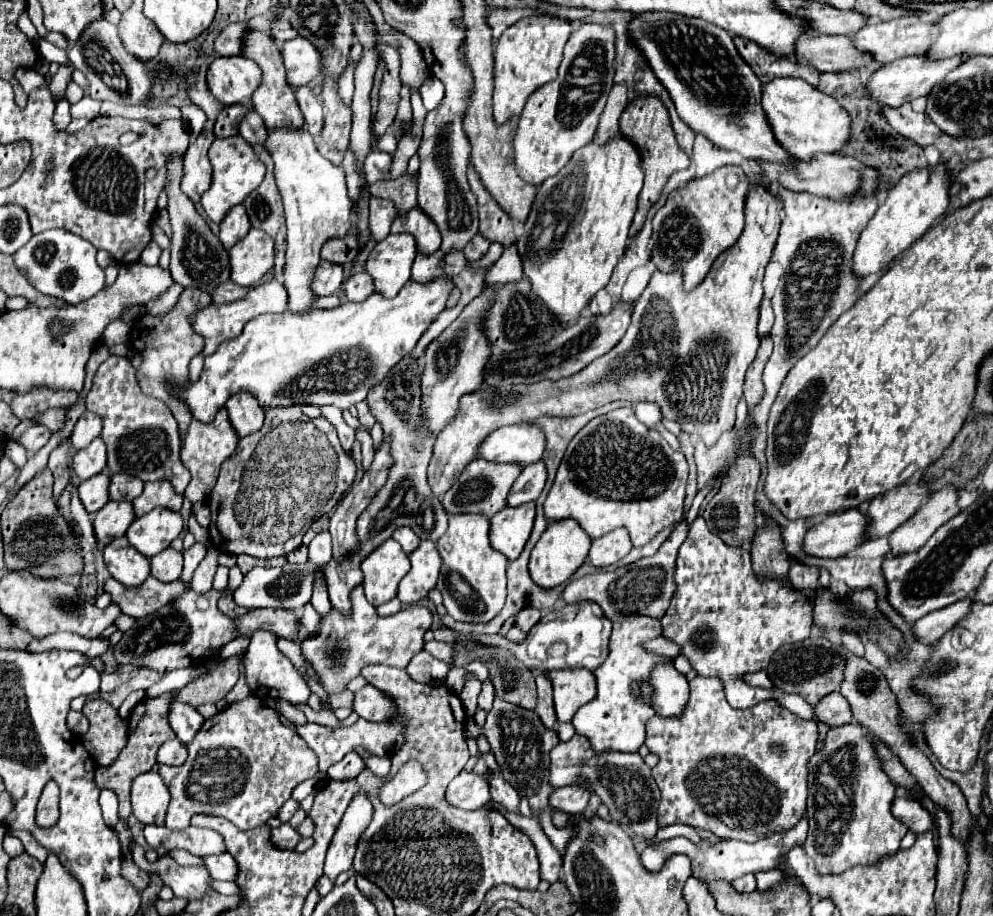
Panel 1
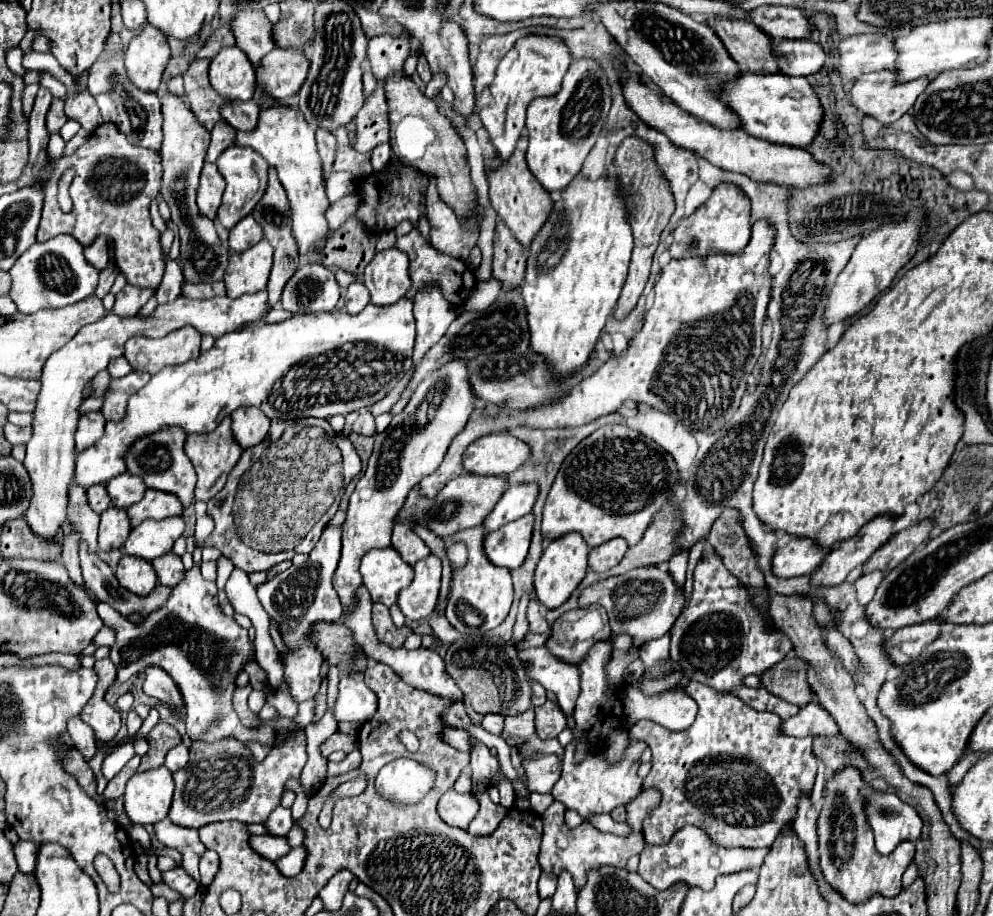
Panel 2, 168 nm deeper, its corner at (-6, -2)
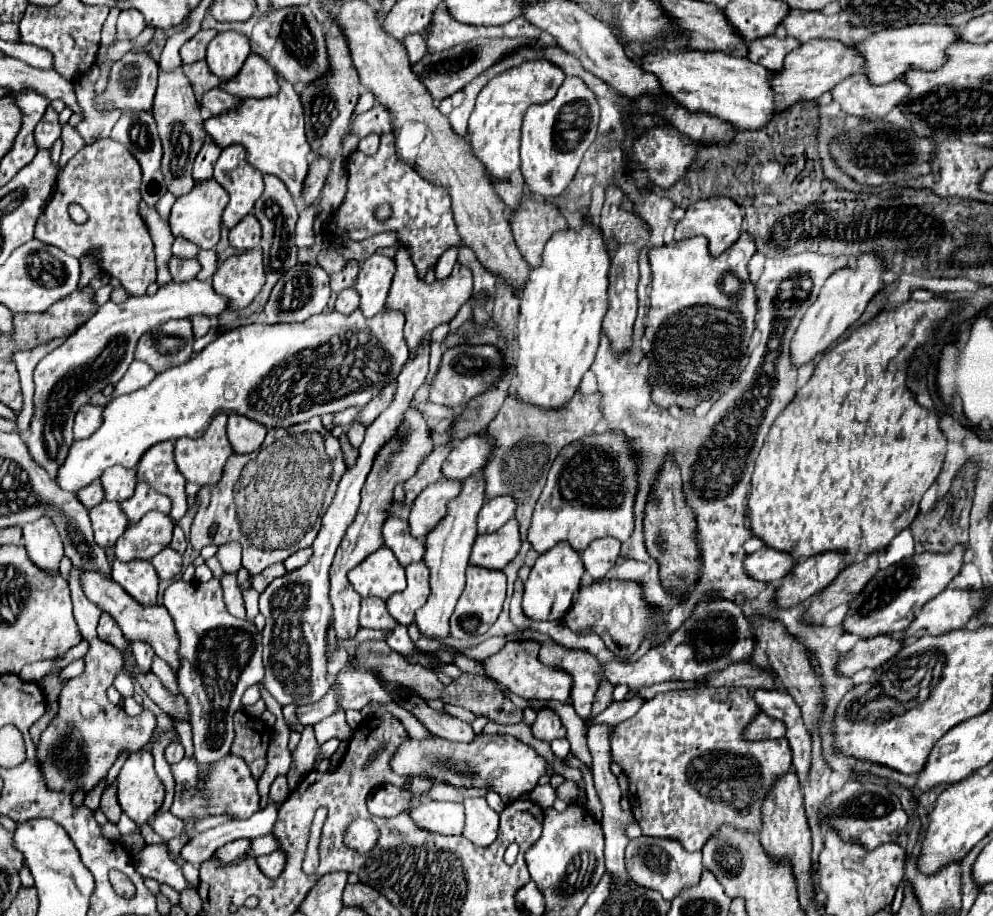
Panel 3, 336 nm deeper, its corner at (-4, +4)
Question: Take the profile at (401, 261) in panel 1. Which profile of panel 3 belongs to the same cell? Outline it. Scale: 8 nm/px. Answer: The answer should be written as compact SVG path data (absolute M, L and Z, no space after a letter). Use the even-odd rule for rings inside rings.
M372 254L362 262L354 288L360 294L360 308L366 318L372 318L380 310L384 310L394 278L394 268L394 260L384 254Z

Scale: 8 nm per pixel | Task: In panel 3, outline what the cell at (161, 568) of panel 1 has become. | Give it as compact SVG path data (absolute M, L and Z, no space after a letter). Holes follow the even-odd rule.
M166 546L162 552L158 552L150 562L162 580L174 580L182 572L182 556L176 550L172 550L170 546Z

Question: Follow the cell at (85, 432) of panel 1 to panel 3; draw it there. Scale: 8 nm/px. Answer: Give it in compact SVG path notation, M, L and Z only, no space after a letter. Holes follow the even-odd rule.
M84 404L78 414L76 414L76 422L74 422L74 438L82 440L92 436L100 424L102 424L102 406L96 404Z

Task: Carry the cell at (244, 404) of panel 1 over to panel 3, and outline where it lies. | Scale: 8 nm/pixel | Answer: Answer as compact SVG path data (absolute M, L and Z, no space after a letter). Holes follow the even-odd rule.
M230 414L228 416L228 440L236 454L256 452L266 436L266 428L248 416Z

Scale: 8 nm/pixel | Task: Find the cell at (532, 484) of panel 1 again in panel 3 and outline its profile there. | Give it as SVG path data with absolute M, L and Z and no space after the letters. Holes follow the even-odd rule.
M498 496L494 500L488 500L482 506L482 512L478 512L478 532L496 532L514 516L514 508L516 504L514 500L510 500L510 496Z

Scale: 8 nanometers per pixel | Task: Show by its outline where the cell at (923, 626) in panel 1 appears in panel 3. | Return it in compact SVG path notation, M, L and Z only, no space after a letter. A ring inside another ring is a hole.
M874 636L870 640L858 640L858 644L846 652L838 664L838 672L852 676L862 668L878 668L892 660L902 650L902 640L898 636Z

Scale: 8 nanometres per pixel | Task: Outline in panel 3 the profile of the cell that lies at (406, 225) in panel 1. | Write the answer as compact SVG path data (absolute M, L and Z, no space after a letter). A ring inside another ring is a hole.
M396 248L394 260L396 260L398 270L396 270L390 294L388 294L386 308L404 312L404 316L406 316L404 332L406 332L408 348L412 352L420 344L420 340L424 338L426 332L434 330L438 324L450 322L456 316L456 312L460 310L460 306L472 296L472 272L466 266L462 266L460 262L456 262L454 272L446 280L434 280L432 284L428 284L426 280L418 280L414 262L410 260L410 252L406 252L406 248Z

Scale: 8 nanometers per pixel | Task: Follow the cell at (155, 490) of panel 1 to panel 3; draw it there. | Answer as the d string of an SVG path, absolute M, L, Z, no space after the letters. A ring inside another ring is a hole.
M138 482L134 496L124 500L124 502L120 502L120 508L128 516L128 520L134 524L134 522L138 522L150 510L158 510L162 514L170 514L172 504L170 504L168 496L158 494L146 482Z

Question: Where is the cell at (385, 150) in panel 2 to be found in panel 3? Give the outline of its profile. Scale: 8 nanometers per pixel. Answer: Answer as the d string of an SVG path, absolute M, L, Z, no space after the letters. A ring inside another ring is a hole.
M370 134L370 136L366 136L366 138L360 140L358 150L364 152L364 154L368 154L368 156L372 156L374 152L378 152L378 146L380 146L380 138L376 134Z

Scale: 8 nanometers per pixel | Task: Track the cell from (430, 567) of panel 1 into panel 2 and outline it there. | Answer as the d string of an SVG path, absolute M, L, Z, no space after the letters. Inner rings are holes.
M434 554L414 564L414 580L408 588L400 590L396 602L408 620L416 622L434 612L440 592L440 576L442 562Z

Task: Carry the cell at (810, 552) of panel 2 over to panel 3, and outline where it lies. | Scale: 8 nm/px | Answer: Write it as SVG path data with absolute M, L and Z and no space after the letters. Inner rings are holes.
M770 546L752 552L744 562L746 572L762 582L780 582L790 572L792 566L794 566L792 554L778 552Z

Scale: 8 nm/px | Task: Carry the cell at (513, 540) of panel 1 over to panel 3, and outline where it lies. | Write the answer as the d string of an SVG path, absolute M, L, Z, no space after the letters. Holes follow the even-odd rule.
M512 518L498 532L476 538L470 564L502 570L508 562L516 558L520 546L522 546L522 540L520 540L520 530L518 530L518 520Z

